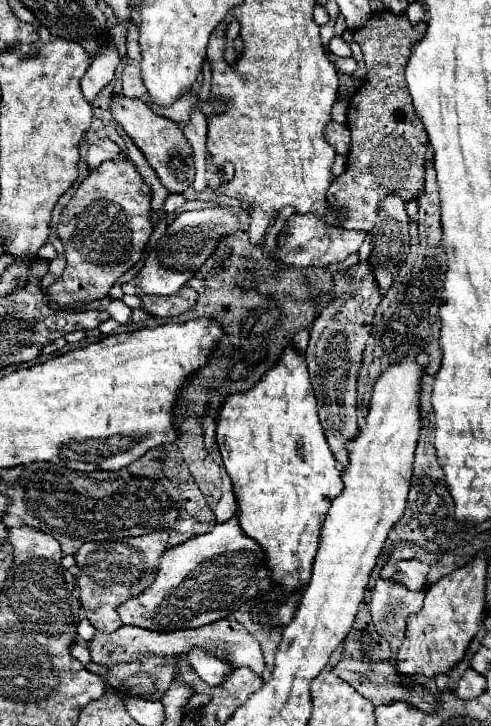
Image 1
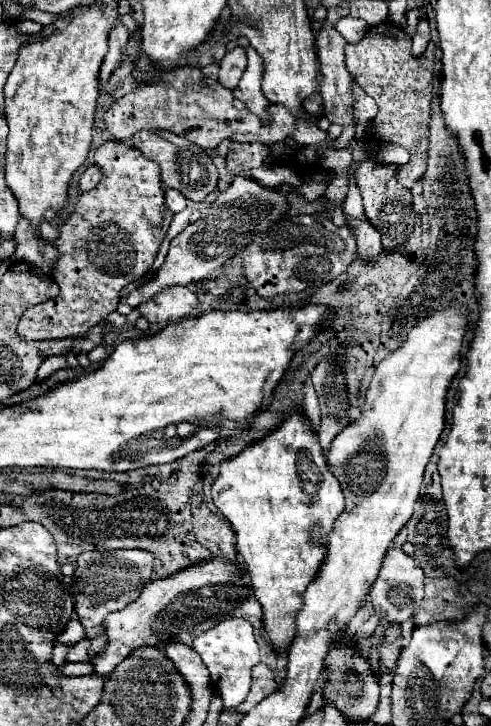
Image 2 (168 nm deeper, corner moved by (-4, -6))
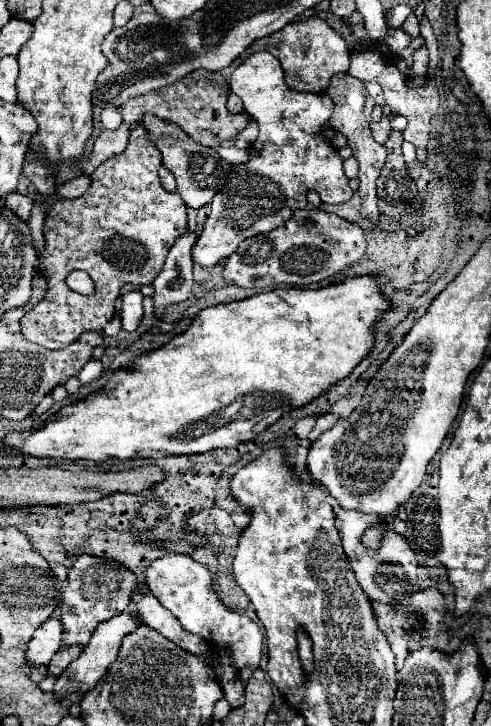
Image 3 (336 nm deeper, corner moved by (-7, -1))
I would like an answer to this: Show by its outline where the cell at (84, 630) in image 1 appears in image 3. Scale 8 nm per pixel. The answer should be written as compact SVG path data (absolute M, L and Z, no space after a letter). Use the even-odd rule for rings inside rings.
M50 619L48 623L40 625L28 643L28 659L36 665L48 663L62 643L60 637L62 637L62 627L58 619Z

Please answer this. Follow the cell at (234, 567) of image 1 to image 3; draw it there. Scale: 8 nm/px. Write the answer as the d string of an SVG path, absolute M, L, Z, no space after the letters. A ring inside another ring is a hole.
M120 613L108 621L102 621L94 629L90 643L84 647L80 657L76 661L72 661L68 665L68 669L64 669L64 673L58 677L58 683L54 687L54 695L64 697L66 693L72 693L76 689L86 689L86 691L92 689L102 679L108 665L112 665L112 661L116 661L118 651L120 651L120 641L124 639L124 633L132 633L132 629L136 629L136 621L140 621L138 613Z

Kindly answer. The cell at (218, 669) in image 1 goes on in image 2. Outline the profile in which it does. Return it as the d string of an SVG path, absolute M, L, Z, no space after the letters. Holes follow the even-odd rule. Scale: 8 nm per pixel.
M245 618L221 620L215 628L195 634L193 650L201 656L211 672L211 683L221 694L225 708L237 708L247 698L251 686L251 668L259 662L259 644L255 640L253 626Z

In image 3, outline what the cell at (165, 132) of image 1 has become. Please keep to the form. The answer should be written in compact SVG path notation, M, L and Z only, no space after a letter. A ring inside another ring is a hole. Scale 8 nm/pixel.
M146 115L142 119L144 129L148 133L148 139L154 141L154 145L158 147L158 151L162 153L162 161L164 167L174 173L176 177L176 185L178 185L178 193L184 199L184 203L188 207L200 209L202 205L210 203L214 193L220 191L220 187L226 181L226 175L230 171L230 165L222 163L222 159L218 157L218 153L214 149L208 149L204 145L198 145L196 141L192 141L178 125L158 119L156 115Z

